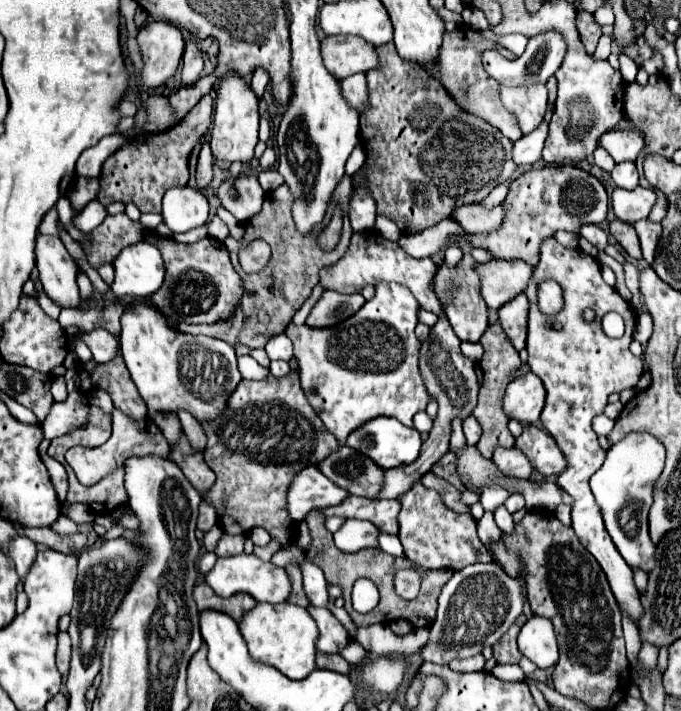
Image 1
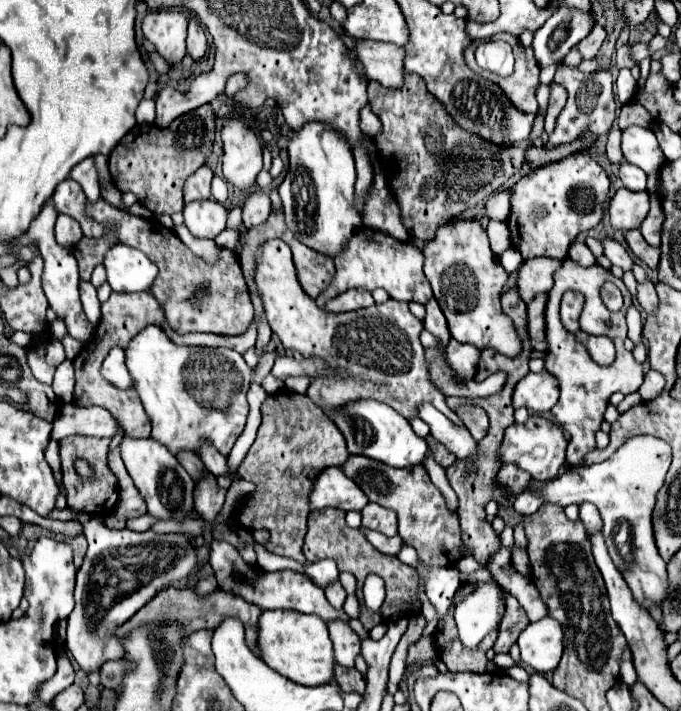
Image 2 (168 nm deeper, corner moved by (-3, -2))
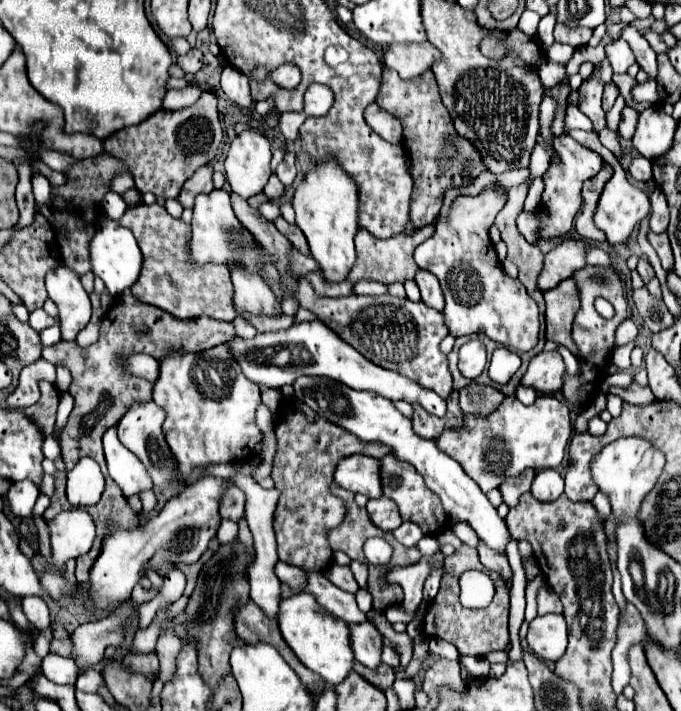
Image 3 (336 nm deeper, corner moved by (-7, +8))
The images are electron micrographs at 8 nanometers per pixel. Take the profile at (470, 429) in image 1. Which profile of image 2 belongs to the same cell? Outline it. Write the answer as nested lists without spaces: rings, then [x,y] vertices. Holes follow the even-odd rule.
[[[462,404],[456,408],[456,416],[464,422],[474,440],[482,440],[488,432],[488,414],[474,404]]]

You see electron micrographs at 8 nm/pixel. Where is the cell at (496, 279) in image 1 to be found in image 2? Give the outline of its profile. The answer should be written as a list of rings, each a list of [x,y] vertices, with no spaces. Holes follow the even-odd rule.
[[[532,258],[520,266],[518,272],[518,290],[524,302],[532,302],[532,298],[540,292],[550,292],[554,286],[554,272],[562,266],[564,260],[556,258]]]

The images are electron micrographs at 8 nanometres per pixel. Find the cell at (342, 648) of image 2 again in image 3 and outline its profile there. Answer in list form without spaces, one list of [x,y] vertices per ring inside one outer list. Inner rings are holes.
[[[372,622],[348,624],[348,628],[350,628],[350,642],[352,642],[354,658],[368,668],[376,668],[380,664],[382,634],[374,628]]]

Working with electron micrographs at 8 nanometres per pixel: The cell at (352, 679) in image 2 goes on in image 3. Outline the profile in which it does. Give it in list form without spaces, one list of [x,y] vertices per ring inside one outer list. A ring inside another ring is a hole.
[[[354,662],[354,668],[352,668],[356,674],[360,674],[364,680],[368,680],[370,684],[374,684],[376,688],[384,690],[386,686],[392,686],[394,682],[394,670],[388,668],[386,664],[380,664],[378,668],[364,668],[360,662]]]

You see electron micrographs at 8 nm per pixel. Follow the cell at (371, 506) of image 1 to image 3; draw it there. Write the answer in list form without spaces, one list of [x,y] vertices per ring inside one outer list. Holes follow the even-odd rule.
[[[380,496],[376,500],[368,500],[366,510],[370,514],[370,520],[382,530],[394,530],[402,524],[396,504],[392,500],[388,500],[386,496]]]

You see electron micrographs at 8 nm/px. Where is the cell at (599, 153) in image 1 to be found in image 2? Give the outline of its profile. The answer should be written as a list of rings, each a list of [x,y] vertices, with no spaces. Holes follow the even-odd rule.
[[[614,124],[612,130],[610,130],[610,134],[608,134],[608,144],[606,144],[606,154],[608,154],[608,160],[612,164],[620,164],[622,162],[620,138],[622,138],[622,130],[618,128],[618,124]]]

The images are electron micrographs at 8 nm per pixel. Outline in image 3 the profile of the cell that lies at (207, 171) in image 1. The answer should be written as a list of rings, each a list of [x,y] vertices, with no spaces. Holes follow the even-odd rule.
[[[200,166],[194,174],[192,174],[192,178],[188,178],[186,180],[186,184],[184,184],[184,188],[182,188],[182,192],[180,192],[180,196],[178,196],[178,200],[180,200],[180,204],[186,208],[186,206],[192,206],[192,202],[194,202],[194,198],[198,196],[198,194],[202,194],[202,192],[212,192],[214,190],[214,184],[212,184],[212,166]]]

